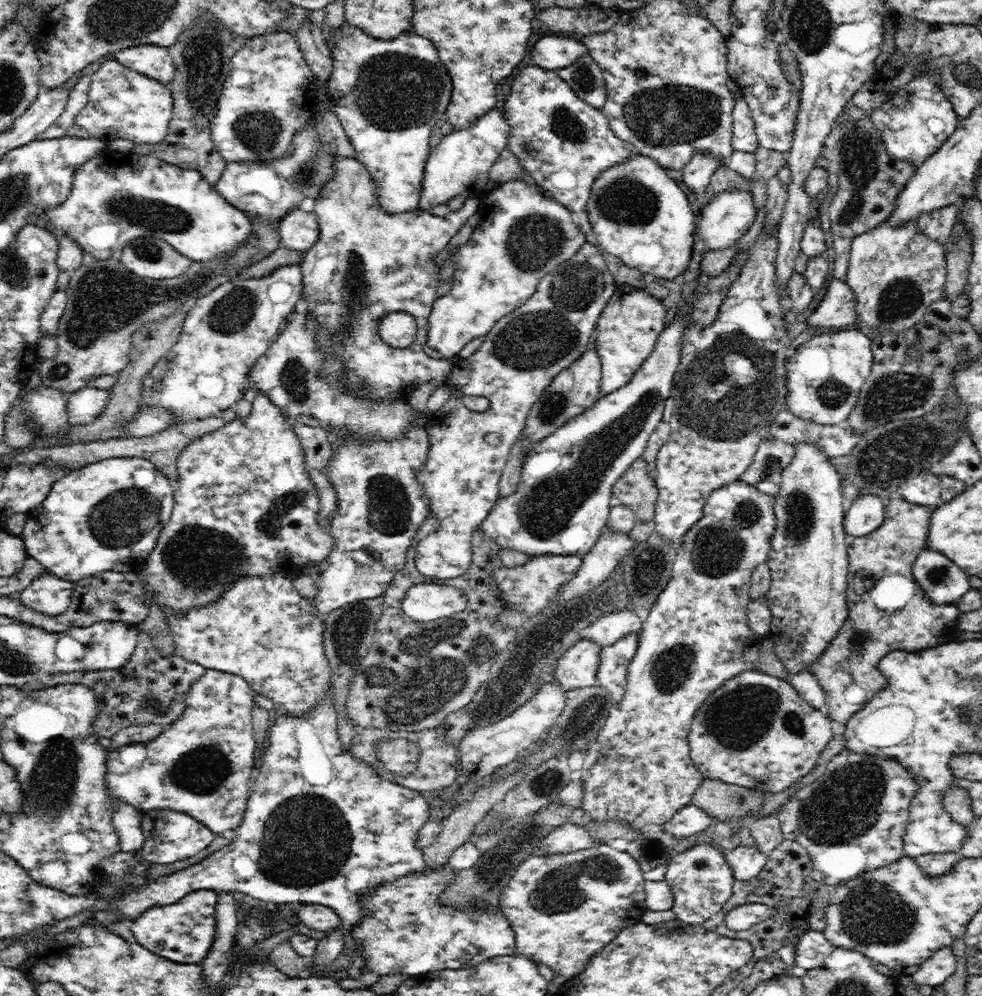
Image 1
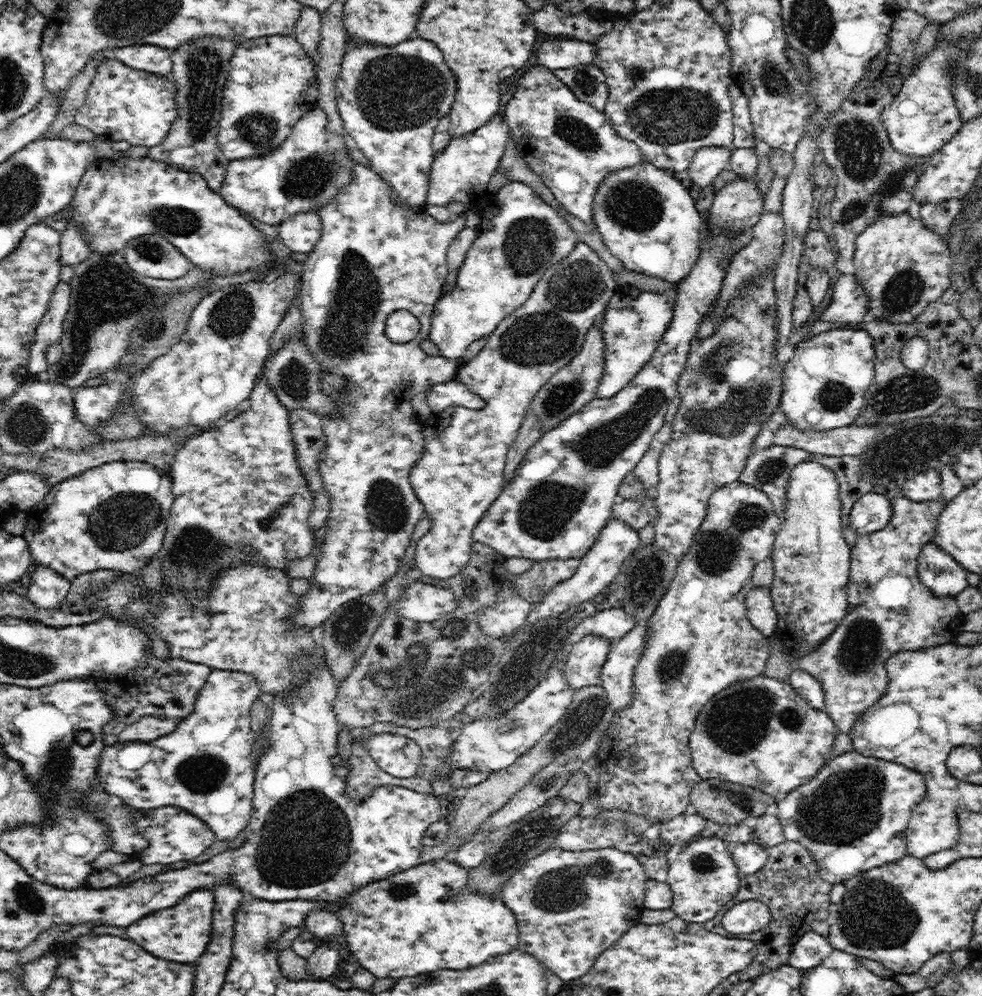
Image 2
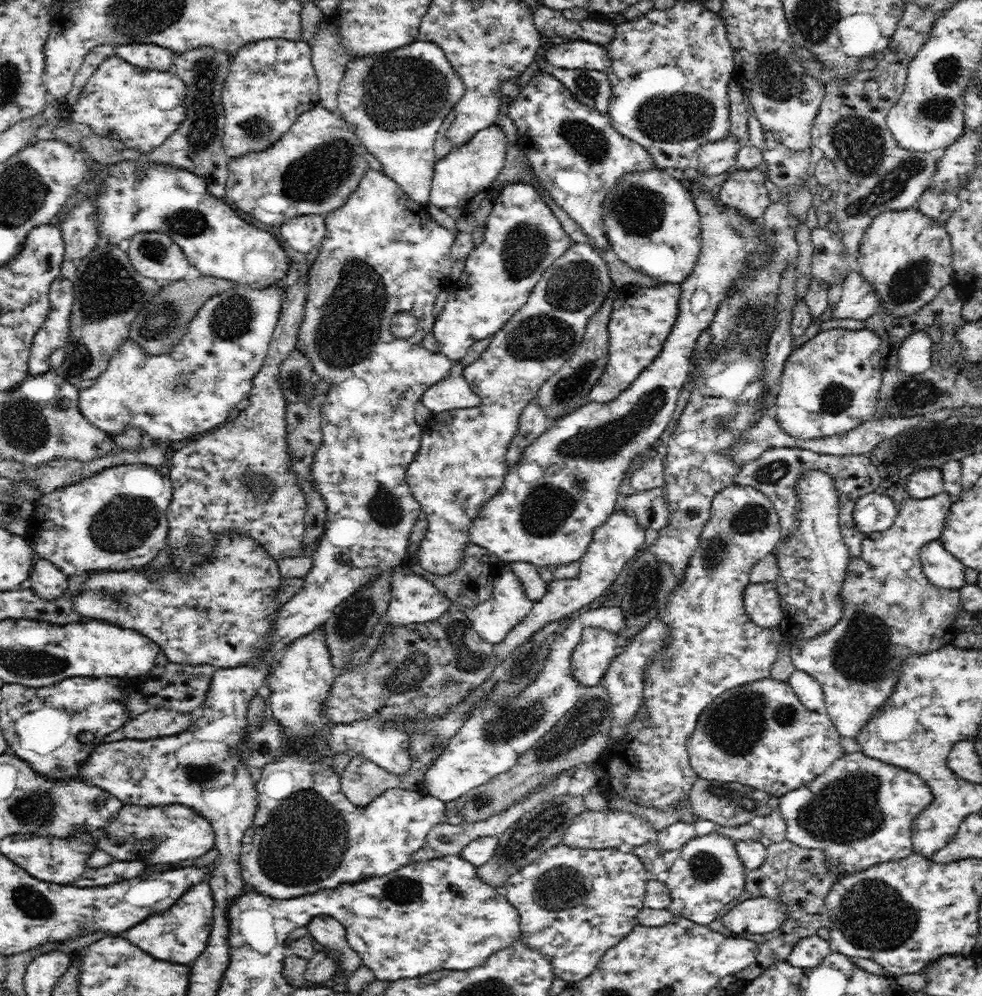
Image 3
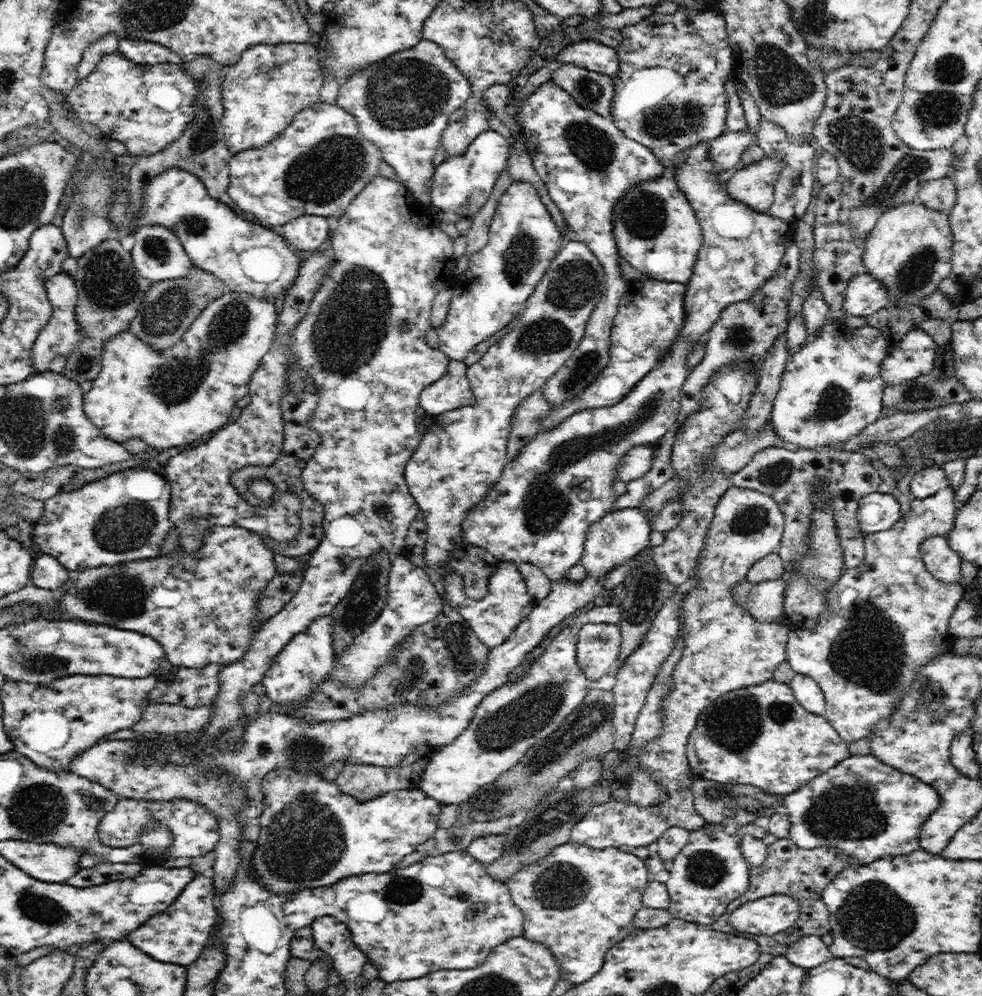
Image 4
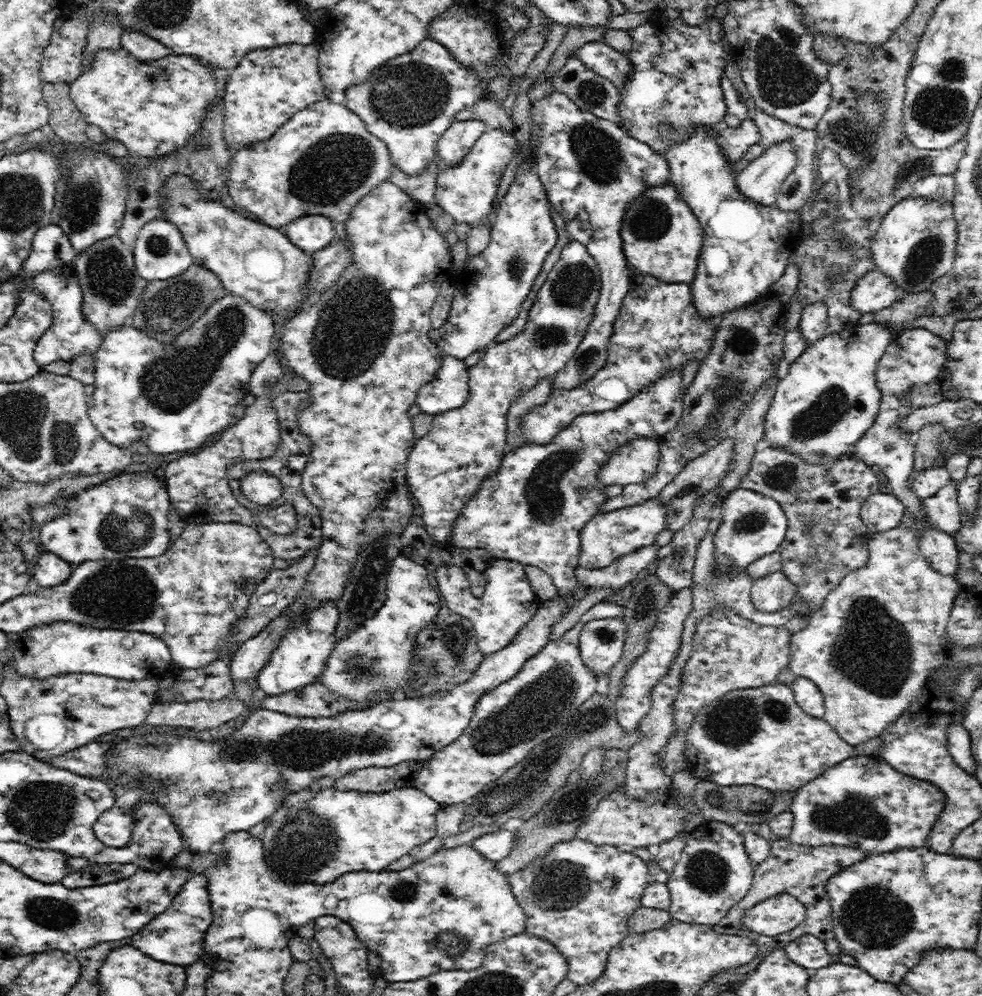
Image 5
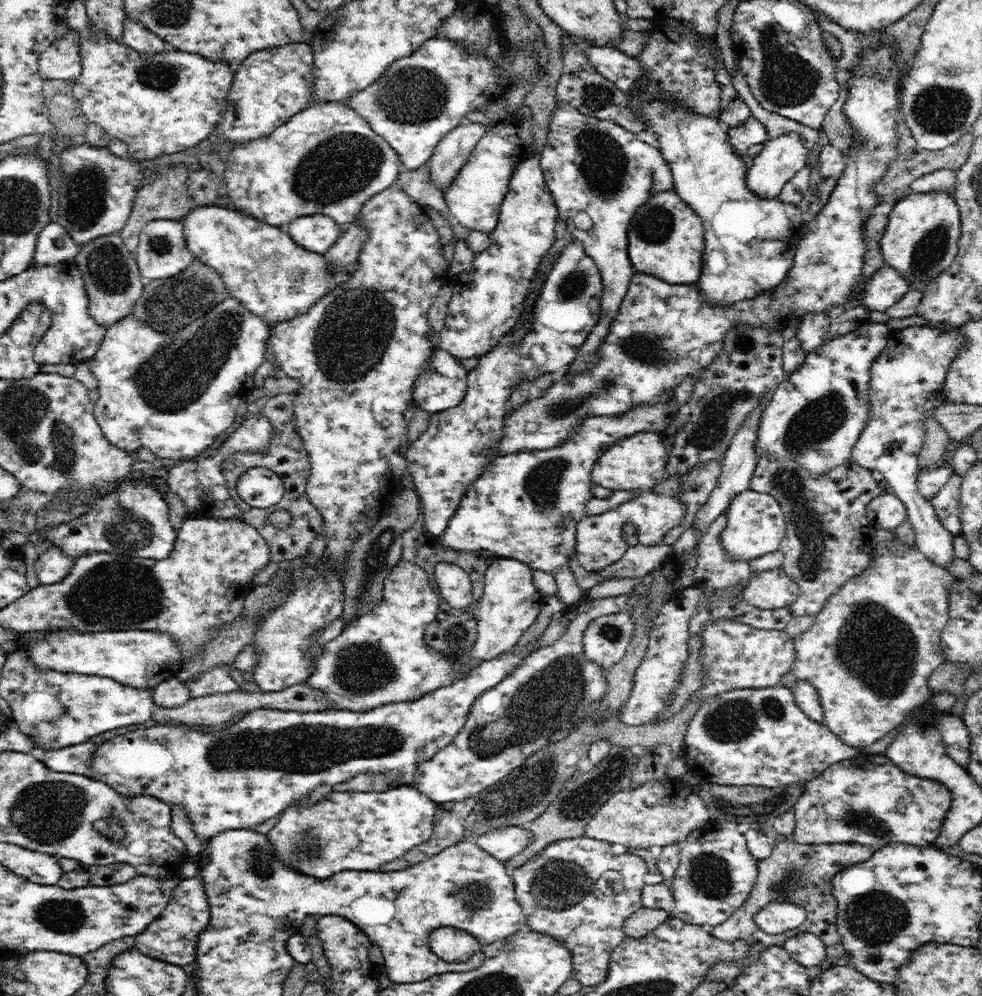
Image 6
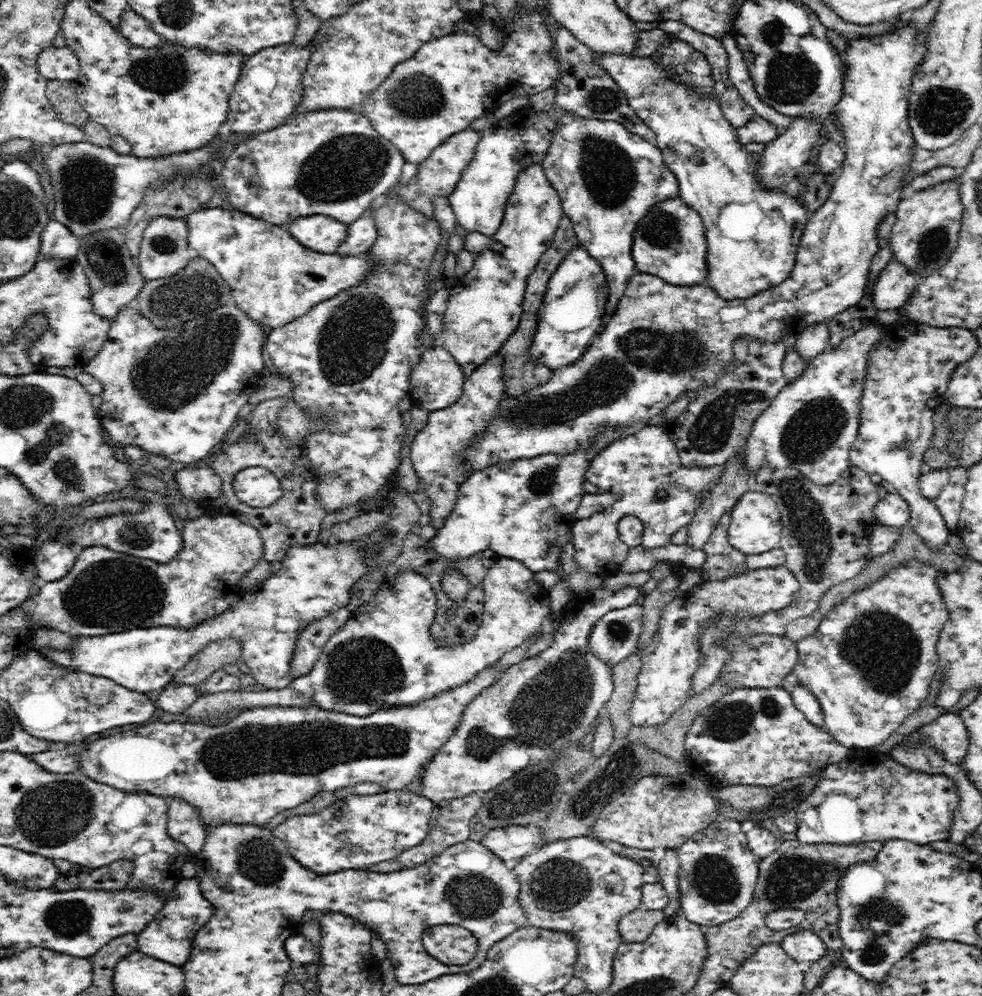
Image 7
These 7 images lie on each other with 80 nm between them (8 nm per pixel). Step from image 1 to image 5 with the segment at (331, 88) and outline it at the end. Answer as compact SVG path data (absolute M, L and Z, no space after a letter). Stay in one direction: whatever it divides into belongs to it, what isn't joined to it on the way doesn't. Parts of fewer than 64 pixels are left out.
M428 37L412 52L396 56L392 62L386 62L374 70L364 82L348 88L345 91L345 105L366 123L366 129L371 135L386 143L390 159L400 171L417 175L424 172L429 162L435 159L438 139L456 122L456 114L484 99L486 92L488 83L480 81L474 69L462 67L462 64L450 55L446 45Z

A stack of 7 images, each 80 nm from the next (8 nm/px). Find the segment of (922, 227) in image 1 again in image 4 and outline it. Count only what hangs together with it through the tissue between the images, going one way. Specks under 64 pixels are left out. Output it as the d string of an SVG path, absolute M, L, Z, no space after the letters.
M952 177L919 184L916 200L928 209L950 212L956 204L957 190Z

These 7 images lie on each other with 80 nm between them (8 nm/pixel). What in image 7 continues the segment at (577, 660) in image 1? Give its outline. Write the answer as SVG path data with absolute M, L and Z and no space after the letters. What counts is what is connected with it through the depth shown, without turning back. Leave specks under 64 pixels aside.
M640 601L620 610L607 612L590 630L591 652L614 666L637 650L643 607Z

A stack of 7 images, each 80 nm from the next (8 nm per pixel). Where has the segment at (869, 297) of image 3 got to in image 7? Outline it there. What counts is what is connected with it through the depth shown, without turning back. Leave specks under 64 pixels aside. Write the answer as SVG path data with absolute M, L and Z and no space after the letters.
M890 260L873 283L872 295L878 310L894 310L902 307L918 288L920 276L911 272L904 264Z

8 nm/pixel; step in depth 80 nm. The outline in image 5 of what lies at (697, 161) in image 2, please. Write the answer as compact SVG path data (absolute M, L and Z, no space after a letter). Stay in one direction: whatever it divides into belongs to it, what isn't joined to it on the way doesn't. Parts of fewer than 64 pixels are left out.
M748 117L736 128L727 127L719 133L716 140L722 149L722 153L724 153L724 157L735 163L743 157L749 146L760 140L758 126L756 126L754 119Z

